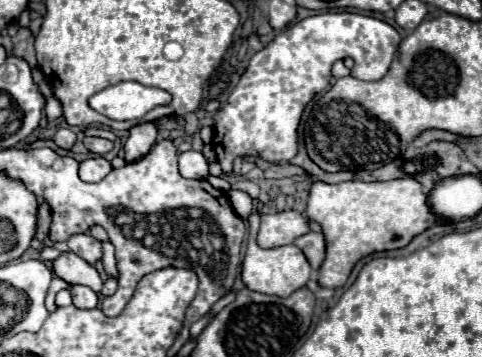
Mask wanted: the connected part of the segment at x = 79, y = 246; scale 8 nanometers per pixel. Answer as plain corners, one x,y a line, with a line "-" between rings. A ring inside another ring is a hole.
77,233
77,235
69,237
67,243
75,255
79,255
81,259
85,259
91,265
101,259
101,243
87,233

